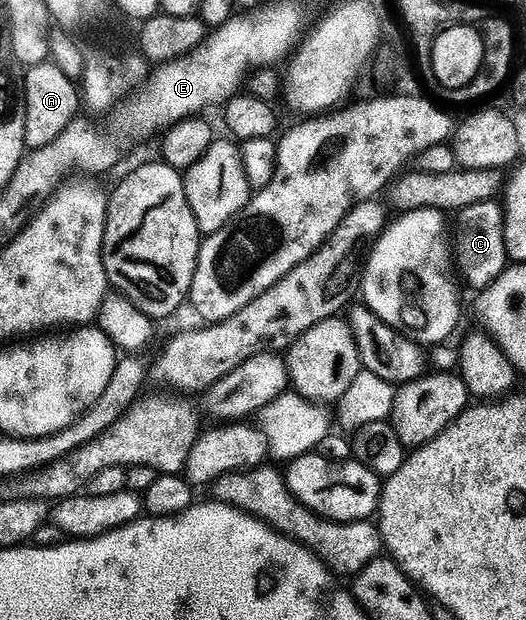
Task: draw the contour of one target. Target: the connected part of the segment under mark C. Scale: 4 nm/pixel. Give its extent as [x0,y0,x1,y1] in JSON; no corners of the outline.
[452,201,508,293]

